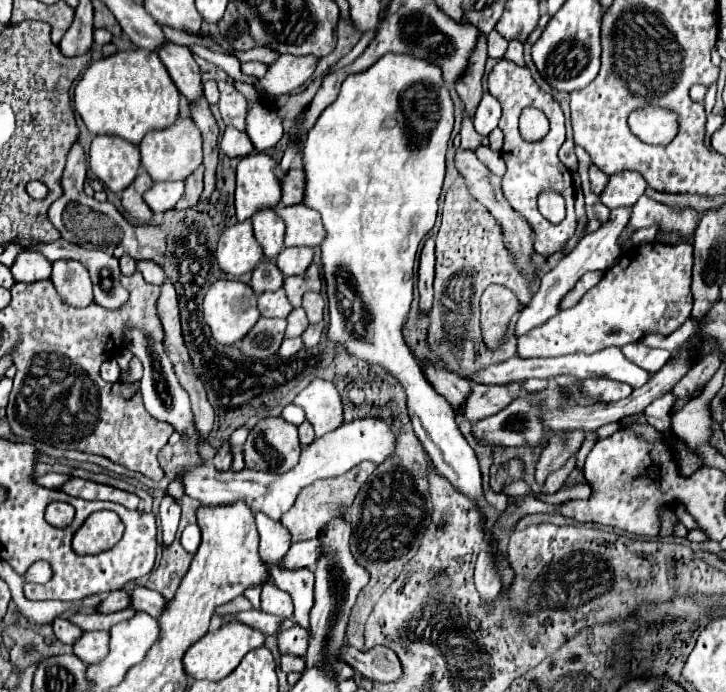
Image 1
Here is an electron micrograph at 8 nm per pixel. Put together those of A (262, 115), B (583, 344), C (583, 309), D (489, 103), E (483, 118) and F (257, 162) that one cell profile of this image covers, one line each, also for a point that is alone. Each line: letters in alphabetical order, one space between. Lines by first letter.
A
B C
D E
F

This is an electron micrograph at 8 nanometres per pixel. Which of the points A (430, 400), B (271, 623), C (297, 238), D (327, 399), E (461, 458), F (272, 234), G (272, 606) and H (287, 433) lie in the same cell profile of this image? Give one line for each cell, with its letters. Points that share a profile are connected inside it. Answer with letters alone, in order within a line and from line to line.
A E
B
C
D
F
G
H

